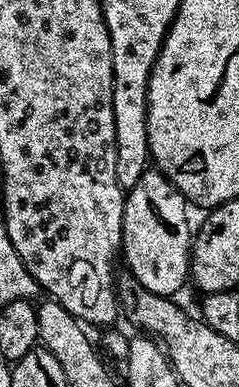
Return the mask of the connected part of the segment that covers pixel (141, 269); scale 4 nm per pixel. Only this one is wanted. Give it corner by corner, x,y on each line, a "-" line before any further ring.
149,167
138,179
138,183
130,190
127,190
124,198
124,214
122,215
122,261
126,264
127,272
133,273
146,287
146,291
158,294
159,297
168,299
183,287
184,281
190,277
190,254
192,251
192,242
194,240
193,226
188,226
188,213
190,209
189,202
185,201
184,196
160,174
159,169

